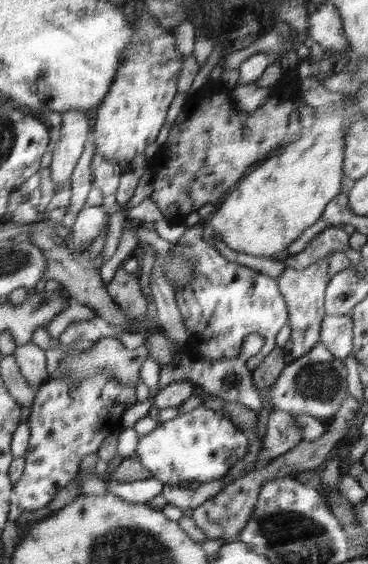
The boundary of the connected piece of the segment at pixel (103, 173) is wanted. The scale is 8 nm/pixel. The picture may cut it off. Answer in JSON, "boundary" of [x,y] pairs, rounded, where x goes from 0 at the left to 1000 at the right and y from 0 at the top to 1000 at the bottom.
{"boundary":[[[261,282],[253,309],[255,317],[247,333],[264,333],[277,340],[277,365],[299,376],[321,369],[315,342],[332,309],[323,289],[307,282]]]}

